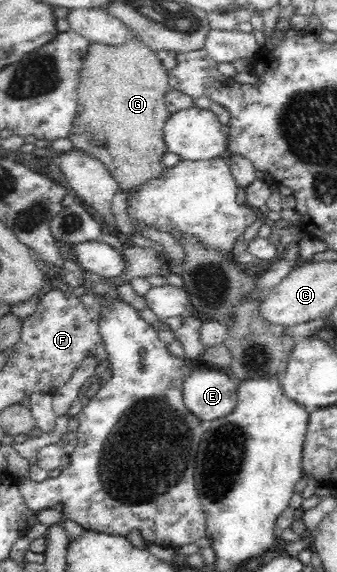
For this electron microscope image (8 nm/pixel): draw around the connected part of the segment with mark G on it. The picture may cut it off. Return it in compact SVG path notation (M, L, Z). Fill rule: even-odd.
M133 39L132 42L122 44L122 47L90 44L79 72L76 98L79 109L68 138L72 141L72 148L81 149L105 164L128 199L133 199L147 183L164 178L168 171L161 158L167 151L163 126L171 115L165 105L165 96L170 90L165 66L160 62L156 51L152 51L142 40Z

